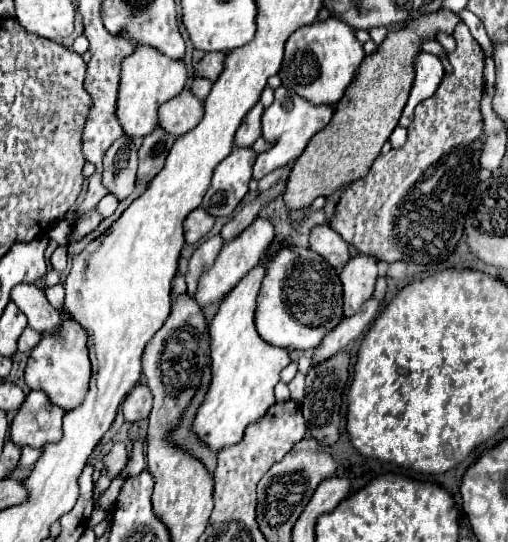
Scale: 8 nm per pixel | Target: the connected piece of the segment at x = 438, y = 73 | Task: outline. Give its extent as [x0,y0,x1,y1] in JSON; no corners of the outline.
[399,53,443,127]

